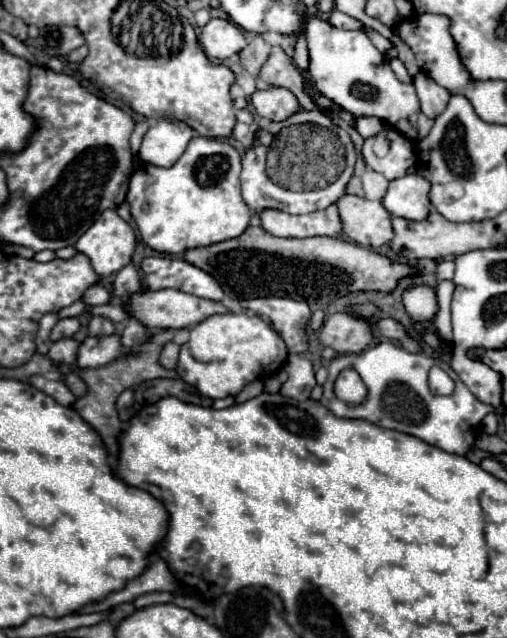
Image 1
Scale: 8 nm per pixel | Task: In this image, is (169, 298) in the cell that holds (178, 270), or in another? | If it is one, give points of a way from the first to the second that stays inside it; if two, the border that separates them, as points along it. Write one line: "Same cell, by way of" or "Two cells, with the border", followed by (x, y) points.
Two cells, with the border (142, 289), (150, 291), (167, 288), (177, 289), (205, 300), (224, 302)

